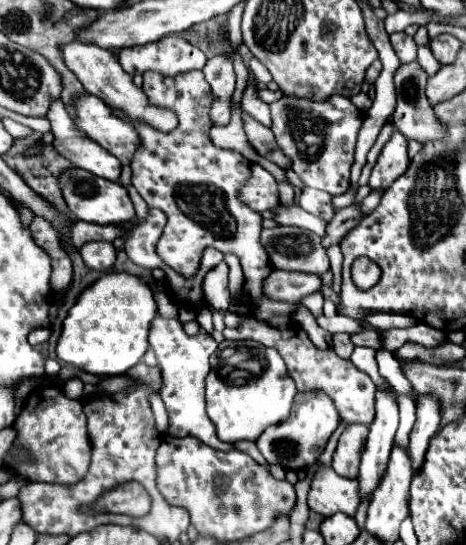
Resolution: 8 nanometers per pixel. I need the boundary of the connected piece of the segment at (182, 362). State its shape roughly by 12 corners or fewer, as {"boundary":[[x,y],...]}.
{"boundary":[[179,321],[151,323],[169,411],[169,435],[191,435],[213,449],[205,413],[209,357],[218,343],[187,335]]}

